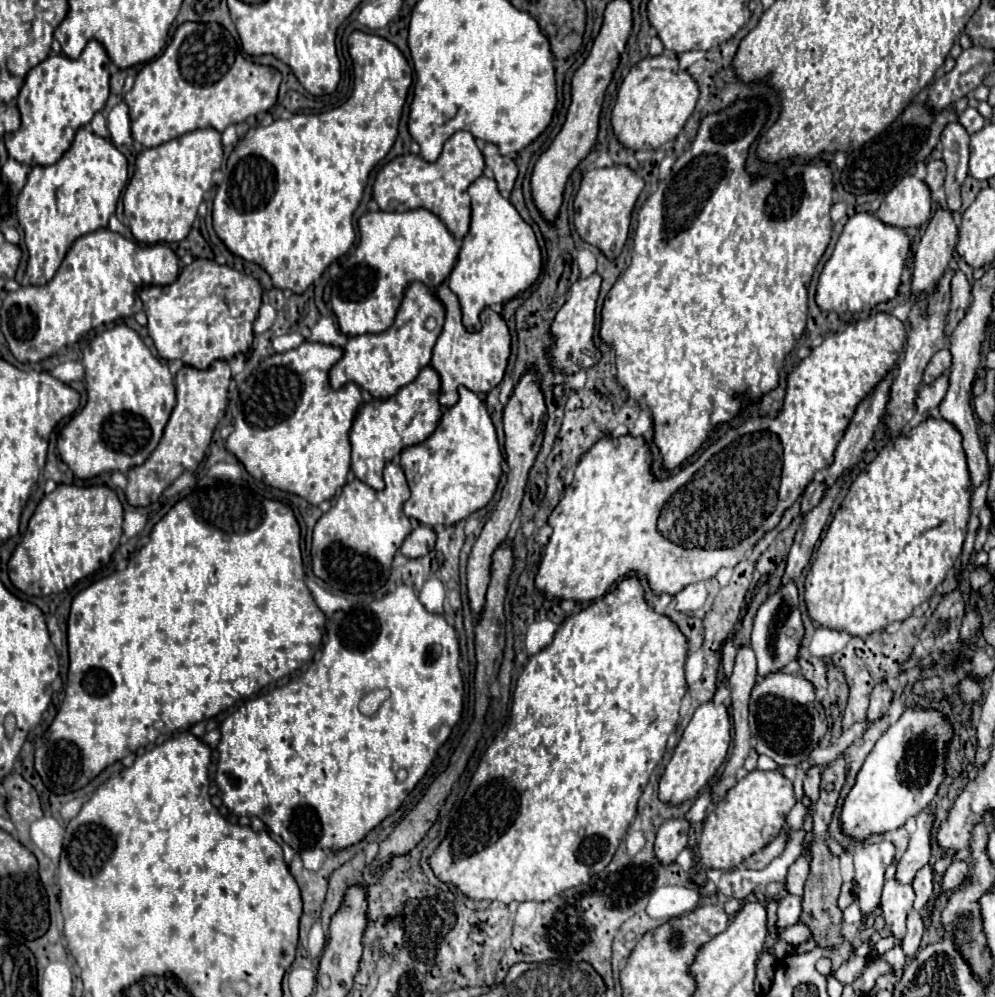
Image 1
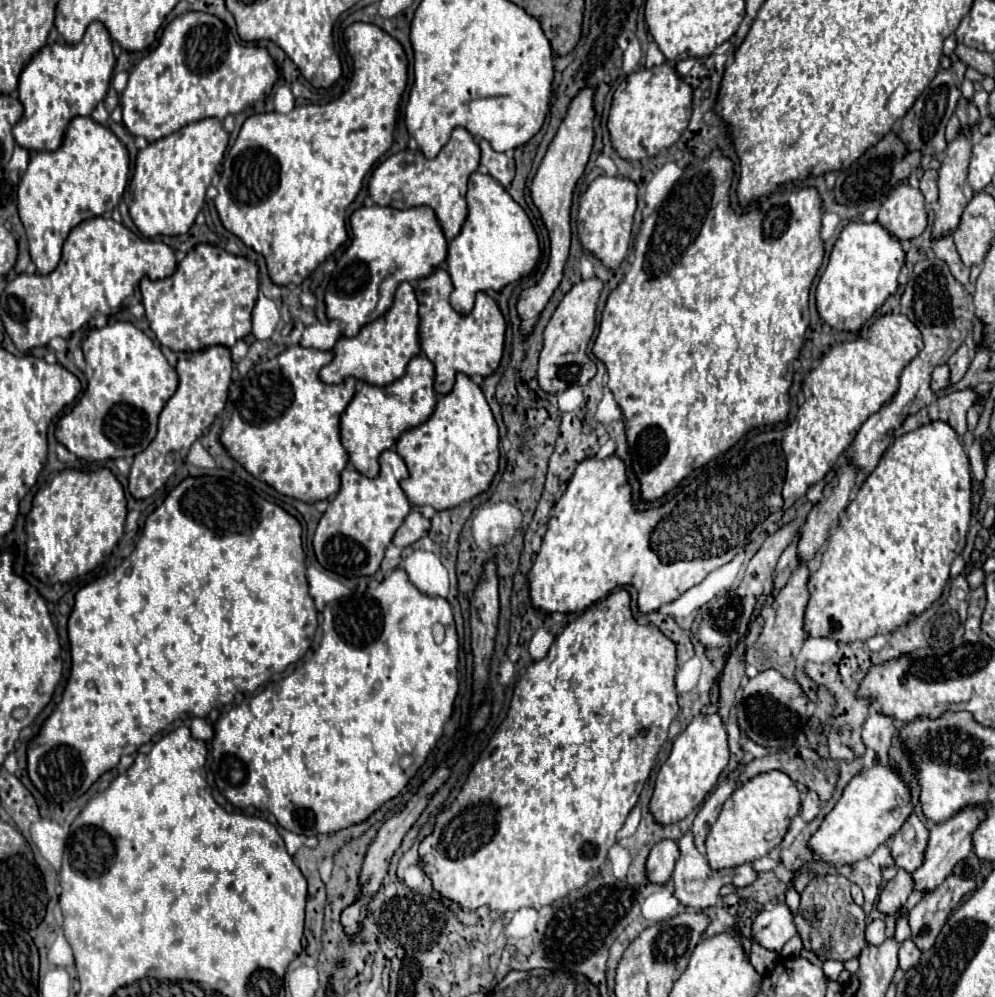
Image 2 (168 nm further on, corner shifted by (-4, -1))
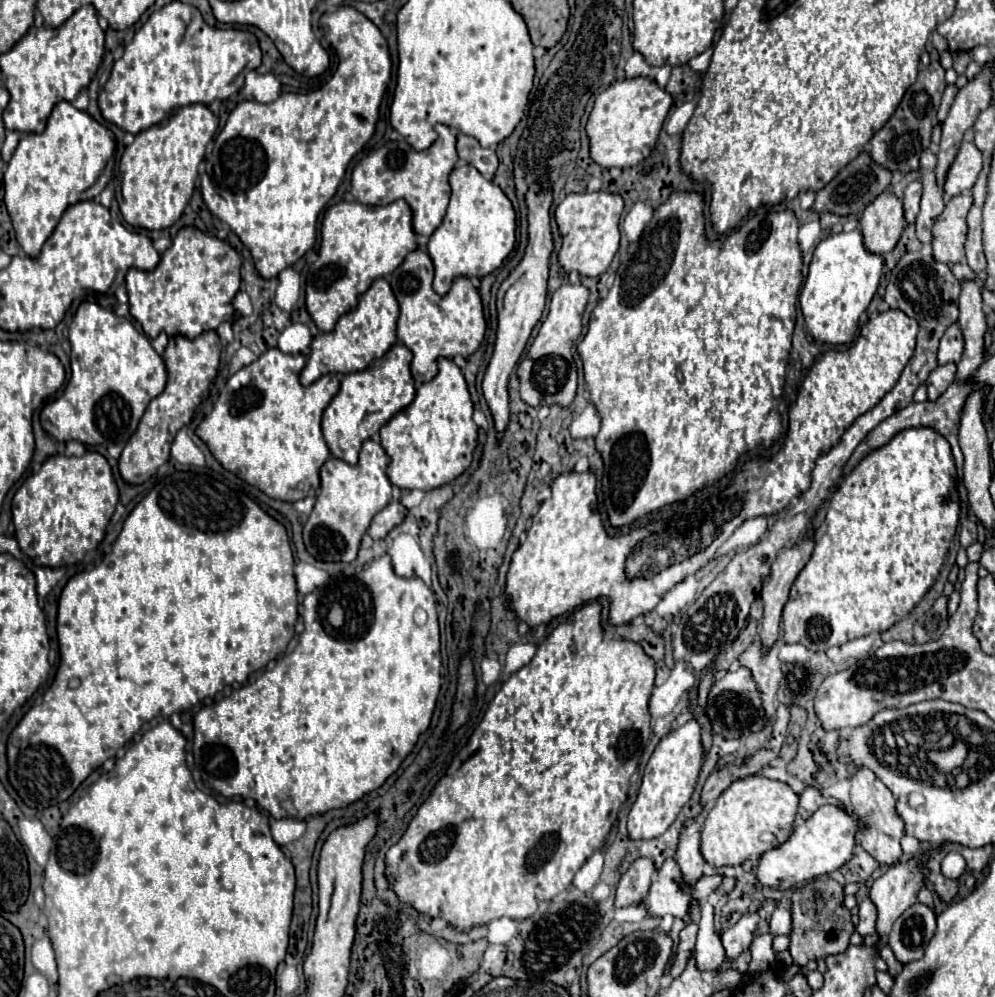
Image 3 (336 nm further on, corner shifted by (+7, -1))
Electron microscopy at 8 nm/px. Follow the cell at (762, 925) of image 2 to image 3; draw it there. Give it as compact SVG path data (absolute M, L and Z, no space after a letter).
M745 913L733 927L721 933L721 941L729 959L735 959L743 951L751 949L759 923L761 923L761 917L757 913Z

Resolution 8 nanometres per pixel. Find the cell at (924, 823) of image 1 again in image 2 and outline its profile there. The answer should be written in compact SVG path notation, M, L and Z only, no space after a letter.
M898 869L898 875L886 883L886 889L880 891L876 909L886 917L896 915L900 907L906 903L910 893L912 893L912 877L908 871Z

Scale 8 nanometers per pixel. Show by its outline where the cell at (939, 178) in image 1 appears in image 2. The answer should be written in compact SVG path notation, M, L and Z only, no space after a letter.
M932 169L924 171L924 175L920 179L920 191L924 195L926 205L932 205L938 201L938 185L936 183L938 183L938 171L932 171Z

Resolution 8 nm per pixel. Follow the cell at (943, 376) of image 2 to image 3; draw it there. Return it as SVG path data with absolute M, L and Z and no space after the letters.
M955 363L953 365L943 365L943 367L937 367L935 371L929 373L925 385L927 385L927 395L931 401L935 401L953 381L955 381Z

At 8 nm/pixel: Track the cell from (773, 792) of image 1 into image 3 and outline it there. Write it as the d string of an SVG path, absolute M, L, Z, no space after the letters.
M749 775L733 781L717 799L715 807L707 813L701 831L701 855L713 867L743 865L751 857L759 857L767 851L767 843L759 841L759 835L769 831L779 843L785 843L791 835L791 825L797 815L799 797L787 783L767 779L763 775Z

